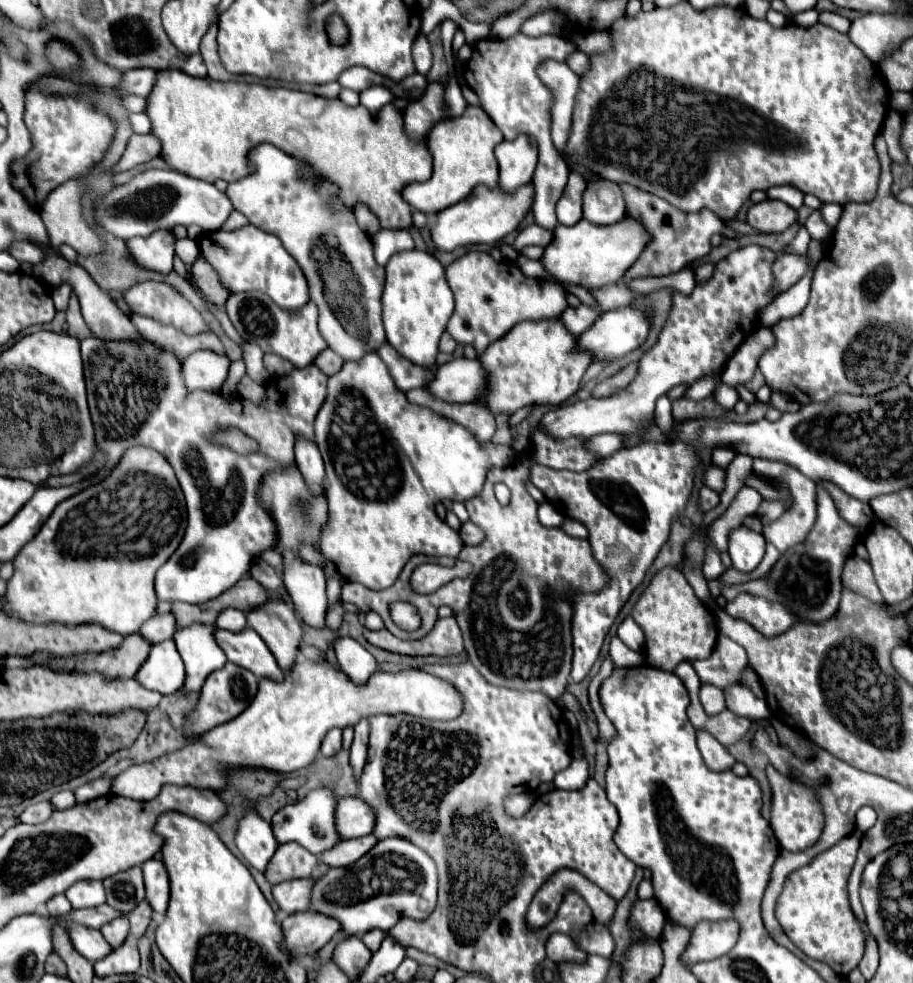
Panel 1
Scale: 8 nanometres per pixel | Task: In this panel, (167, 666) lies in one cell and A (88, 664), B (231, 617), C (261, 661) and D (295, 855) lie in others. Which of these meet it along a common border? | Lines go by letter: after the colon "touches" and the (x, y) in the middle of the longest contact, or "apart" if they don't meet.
A: touches (144, 661)
B: apart
C: apart
D: apart

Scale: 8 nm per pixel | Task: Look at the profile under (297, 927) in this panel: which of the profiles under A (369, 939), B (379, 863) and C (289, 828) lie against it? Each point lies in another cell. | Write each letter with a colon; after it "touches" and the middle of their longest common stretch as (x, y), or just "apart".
A: apart
B: touches (328, 916)
C: apart

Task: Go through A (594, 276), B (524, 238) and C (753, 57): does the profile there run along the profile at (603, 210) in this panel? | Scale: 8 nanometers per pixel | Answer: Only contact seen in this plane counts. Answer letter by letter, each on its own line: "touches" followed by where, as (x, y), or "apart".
A: touches (601, 224)
B: apart
C: touches (606, 179)

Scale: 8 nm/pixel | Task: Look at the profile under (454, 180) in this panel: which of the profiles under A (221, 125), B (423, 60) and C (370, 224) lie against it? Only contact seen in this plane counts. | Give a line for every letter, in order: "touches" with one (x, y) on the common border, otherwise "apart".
A: touches (419, 181)
B: apart
C: apart

